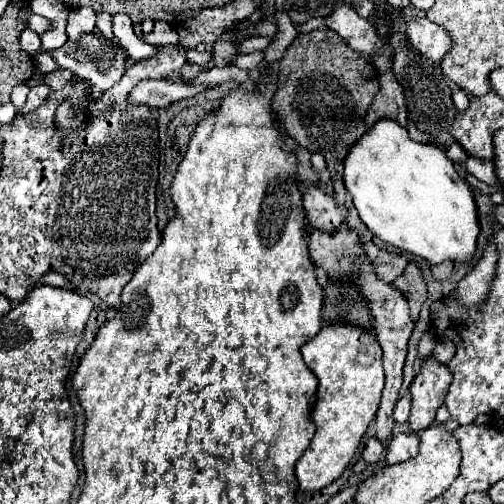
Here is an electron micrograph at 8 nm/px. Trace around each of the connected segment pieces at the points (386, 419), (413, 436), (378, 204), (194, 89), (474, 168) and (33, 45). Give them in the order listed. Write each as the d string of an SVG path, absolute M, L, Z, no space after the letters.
M341 223L333 233L325 233L321 229L315 229L311 225L305 227L305 231L309 233L309 257L313 261L315 267L325 269L327 277L331 281L347 281L353 283L355 287L359 287L359 293L363 297L367 297L367 305L371 307L371 315L375 319L375 335L379 339L379 345L383 349L383 369L385 369L385 389L381 395L381 405L377 411L377 419L375 419L375 437L385 443L391 439L395 421L393 421L393 407L399 399L399 389L401 389L401 381L403 381L403 363L405 363L405 355L407 355L407 341L411 337L413 331L413 321L409 315L409 305L407 299L403 297L403 293L399 289L395 289L389 283L383 283L373 267L371 261L367 259L367 255L363 255L363 247L361 241L357 237L357 233L353 229L349 229L345 223Z
M397 433L387 447L385 463L395 465L395 463L409 461L417 455L417 447L419 447L419 435L417 433Z
M381 119L347 153L343 181L361 221L381 241L437 265L445 259L471 261L479 221L471 187L459 177L443 149L409 139L405 127Z
M145 79L131 91L133 105L149 105L149 107L167 107L175 101L195 97L207 91L211 85L183 85L167 79Z
M469 157L465 161L465 169L467 173L475 175L479 181L487 183L487 185L495 185L499 179L495 175L495 165L493 161L487 161L487 159L475 159L475 157Z
M25 29L23 35L21 35L21 47L29 53L29 55L35 55L41 51L41 39L31 31L31 29Z

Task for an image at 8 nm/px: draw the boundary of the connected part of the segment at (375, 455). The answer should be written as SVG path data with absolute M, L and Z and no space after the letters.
M369 437L367 443L365 443L365 449L363 449L363 455L361 457L367 463L377 463L381 459L381 455L383 455L383 445L375 437Z

